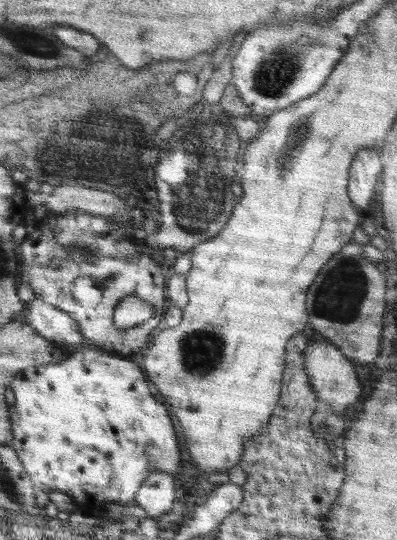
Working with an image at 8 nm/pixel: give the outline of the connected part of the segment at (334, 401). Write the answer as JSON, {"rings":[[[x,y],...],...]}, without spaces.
{"rings":[[[313,334],[315,337],[315,348],[307,352],[307,368],[311,368],[311,380],[315,380],[315,388],[319,388],[319,400],[335,411],[345,422],[350,422],[352,418],[344,414],[347,411],[347,404],[353,404],[361,396],[361,384],[357,380],[353,364],[345,358],[345,354],[320,334]]]}

